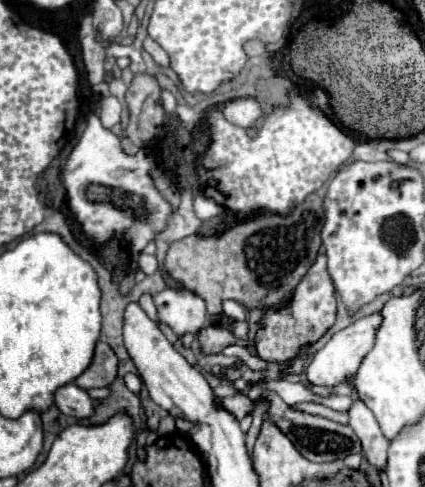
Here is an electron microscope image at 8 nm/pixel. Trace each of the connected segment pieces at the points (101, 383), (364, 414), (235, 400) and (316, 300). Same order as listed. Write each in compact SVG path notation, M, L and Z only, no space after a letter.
M98 342L90 366L74 380L74 384L84 390L104 388L114 382L116 366L118 366L118 360L116 360L116 354L112 352L112 348L106 342Z
M352 378L348 380L348 384L352 386L352 398L354 398L354 404L348 410L348 416L350 416L348 424L362 442L364 458L372 466L382 470L382 468L386 468L386 456L388 456L388 444L390 442L382 436L380 426L378 426L372 410L358 398L358 392L356 392L354 384L352 384Z
M236 394L236 396L222 398L222 400L220 400L220 406L226 408L226 410L230 410L238 420L252 412L252 404L254 404L254 402L252 402L248 396L244 396L244 394Z
M320 254L308 274L298 284L292 300L278 310L268 310L262 316L262 328L256 334L256 348L260 358L268 362L286 362L298 354L302 344L318 342L336 320L336 296L334 284L326 270L326 254Z

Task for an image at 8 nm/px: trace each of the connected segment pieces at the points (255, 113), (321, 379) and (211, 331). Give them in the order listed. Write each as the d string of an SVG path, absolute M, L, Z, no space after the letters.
M234 98L224 104L224 116L232 124L250 128L262 116L262 110L254 98Z
M374 312L374 314L370 314L370 316L364 316L364 318L356 320L356 322L352 322L352 324L350 324L348 328L344 328L342 332L334 334L332 340L330 340L322 350L316 352L312 364L306 368L308 380L310 380L312 384L320 384L320 386L334 386L334 384L338 384L338 382L348 380L348 378L358 370L362 358L372 350L376 332L378 332L378 328L380 328L380 320L382 320L380 312Z
M208 326L200 330L200 342L202 342L202 350L206 354L218 354L222 352L224 346L236 342L240 346L248 346L246 340L238 340L234 334L230 334L228 330L220 328L220 326Z

